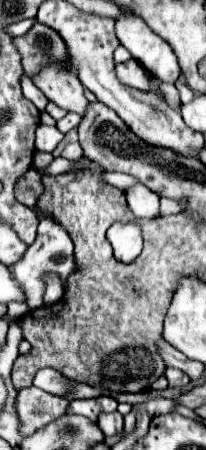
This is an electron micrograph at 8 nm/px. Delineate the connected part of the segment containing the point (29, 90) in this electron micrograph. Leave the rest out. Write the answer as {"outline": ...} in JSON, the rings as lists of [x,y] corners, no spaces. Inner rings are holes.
{"outline":[[[23,73],[23,77],[21,77],[21,87],[23,87],[23,95],[31,101],[31,103],[35,103],[35,107],[39,109],[39,111],[45,111],[45,105],[47,105],[47,99],[45,99],[45,95],[31,83],[31,79]]]}

